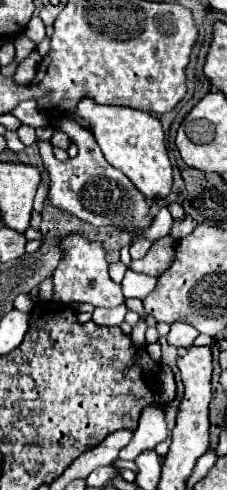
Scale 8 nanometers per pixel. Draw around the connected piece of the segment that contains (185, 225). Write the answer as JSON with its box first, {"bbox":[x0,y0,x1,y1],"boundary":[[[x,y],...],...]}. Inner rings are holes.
{"bbox":[169,216,193,240],"boundary":[[[185,216],[185,218],[175,218],[175,222],[173,222],[173,226],[171,226],[171,232],[169,232],[169,236],[171,238],[175,238],[175,240],[179,240],[179,238],[185,238],[187,234],[191,234],[193,232],[193,220],[189,218],[189,216]]]}

